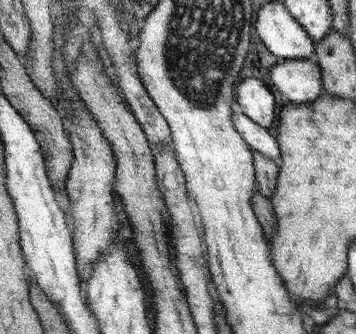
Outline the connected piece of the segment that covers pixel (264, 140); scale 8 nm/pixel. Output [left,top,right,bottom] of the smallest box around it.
[232,100,282,162]

